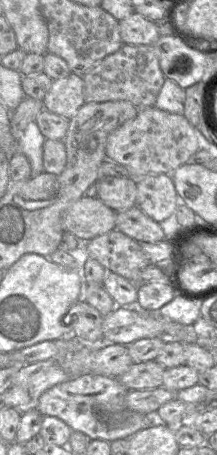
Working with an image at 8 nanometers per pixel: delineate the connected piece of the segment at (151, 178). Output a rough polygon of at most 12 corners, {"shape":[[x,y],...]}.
{"shape":[[171,174],[136,180],[136,206],[161,223],[176,211]]}

